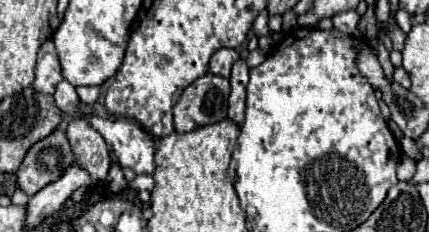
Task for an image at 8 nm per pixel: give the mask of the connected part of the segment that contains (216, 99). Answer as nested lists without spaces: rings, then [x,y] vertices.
[[[206,74],[192,82],[174,104],[176,132],[192,132],[226,118],[230,82],[222,76]]]

